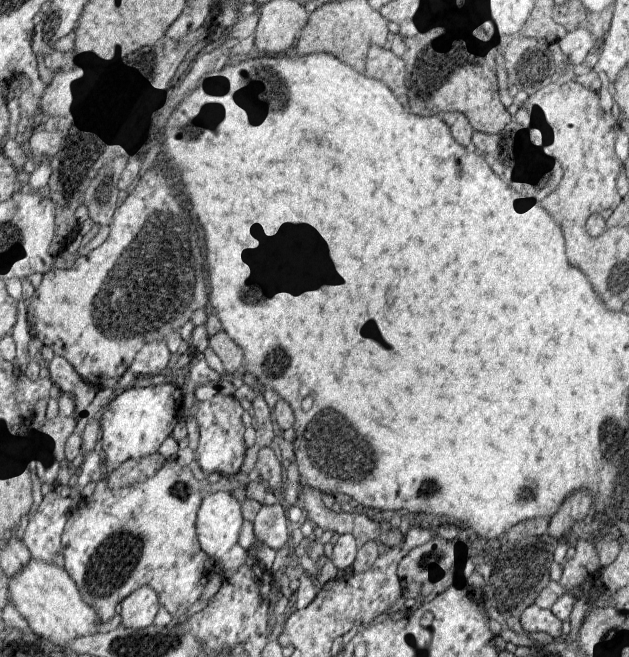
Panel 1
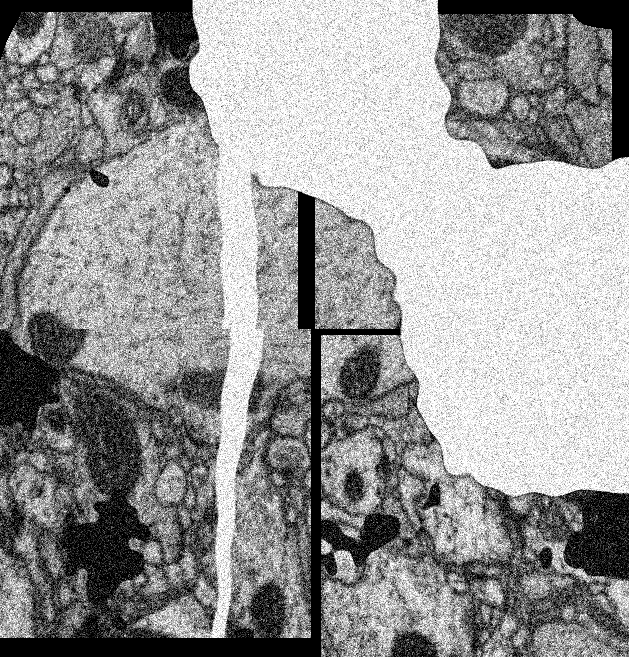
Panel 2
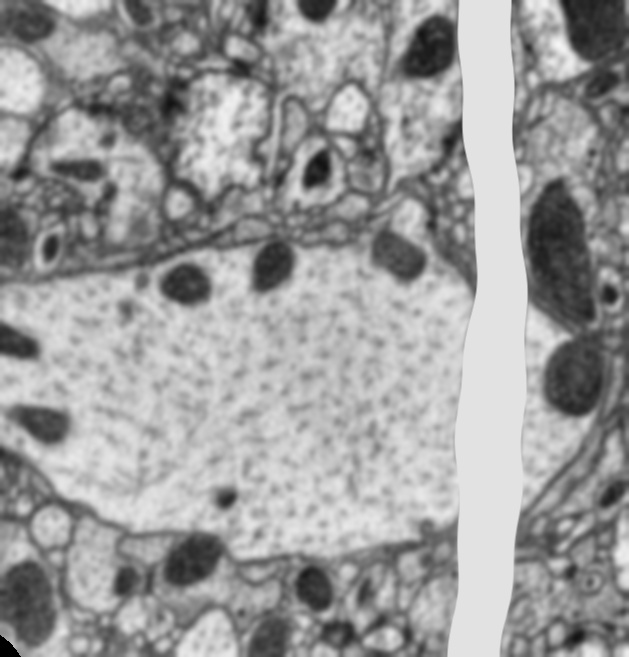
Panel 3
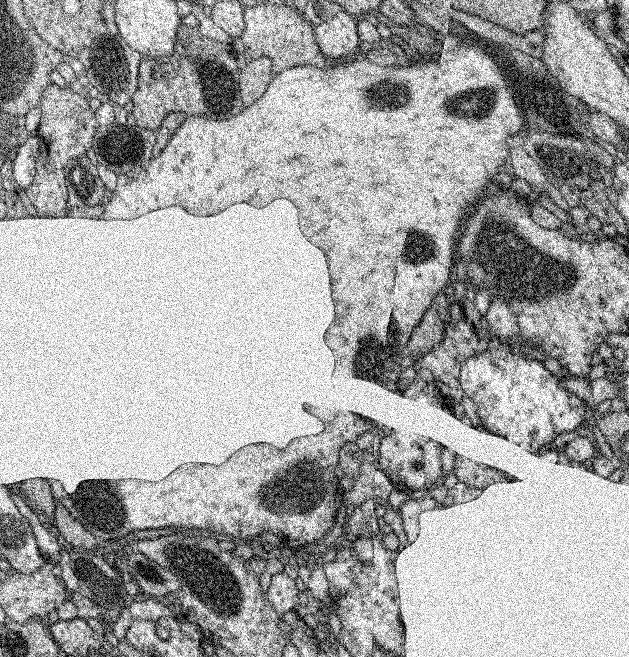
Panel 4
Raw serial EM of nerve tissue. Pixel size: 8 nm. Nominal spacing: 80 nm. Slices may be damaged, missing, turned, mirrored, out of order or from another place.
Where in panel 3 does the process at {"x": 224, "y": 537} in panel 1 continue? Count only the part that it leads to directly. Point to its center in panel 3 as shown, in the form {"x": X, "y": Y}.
{"x": 348, "y": 110}

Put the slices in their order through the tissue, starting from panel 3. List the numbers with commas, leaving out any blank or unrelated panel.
3, 2, 4, 1

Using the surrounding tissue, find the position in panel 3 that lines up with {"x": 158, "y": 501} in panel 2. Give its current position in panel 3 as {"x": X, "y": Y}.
{"x": 532, "y": 174}

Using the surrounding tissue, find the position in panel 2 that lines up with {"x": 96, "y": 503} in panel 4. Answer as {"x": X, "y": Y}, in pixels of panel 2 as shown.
{"x": 52, "y": 329}

